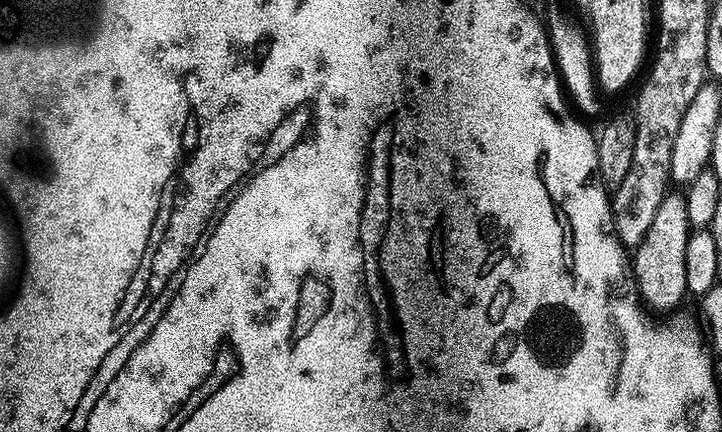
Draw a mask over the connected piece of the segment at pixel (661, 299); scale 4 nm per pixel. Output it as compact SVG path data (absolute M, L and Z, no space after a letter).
M672 190L664 195L662 202L658 206L658 211L654 214L654 222L650 222L650 230L646 230L642 242L635 245L634 248L634 252L636 252L636 260L634 256L634 284L638 289L639 295L643 298L649 309L657 308L660 312L669 311L668 313L673 311L671 308L683 296L686 296L688 292L688 287L686 286L686 242L688 241L690 225L688 223L688 215L686 214L684 192L676 191L678 192Z

